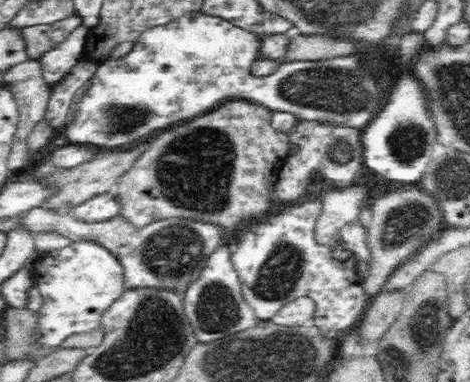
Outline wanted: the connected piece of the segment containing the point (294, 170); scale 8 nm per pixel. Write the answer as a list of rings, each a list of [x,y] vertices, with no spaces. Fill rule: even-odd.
[[[303,121],[295,129],[289,131],[291,143],[299,147],[295,157],[289,157],[285,161],[285,167],[281,169],[275,185],[276,197],[281,203],[299,199],[299,195],[305,193],[311,177],[315,173],[321,173],[321,177],[329,181],[337,181],[335,189],[348,188],[361,171],[361,143],[359,143],[360,131],[347,129],[347,127],[333,127],[317,125],[317,122]]]

